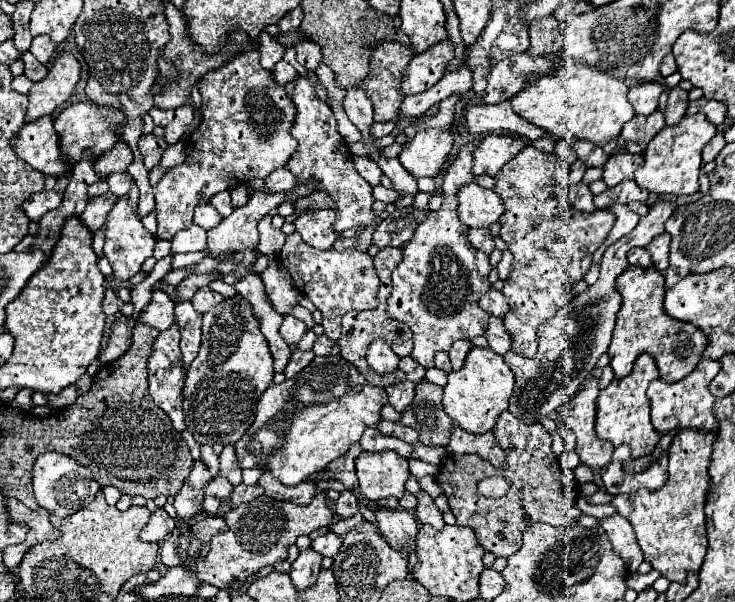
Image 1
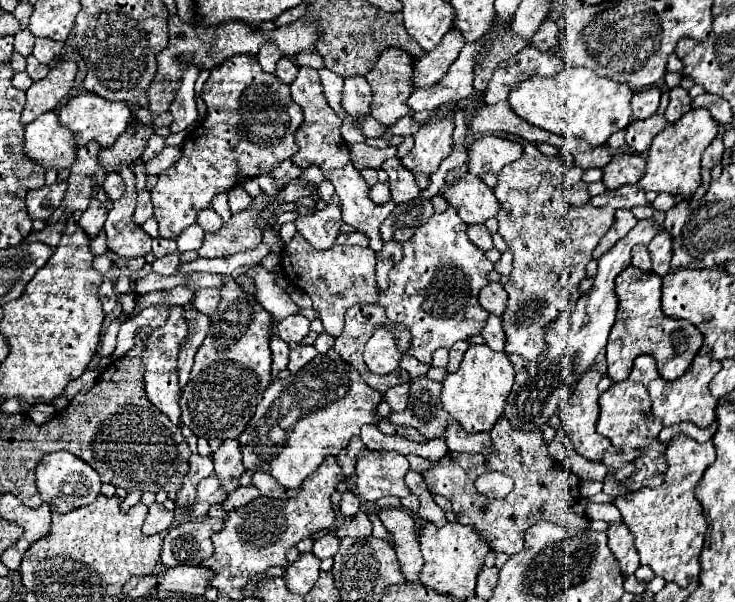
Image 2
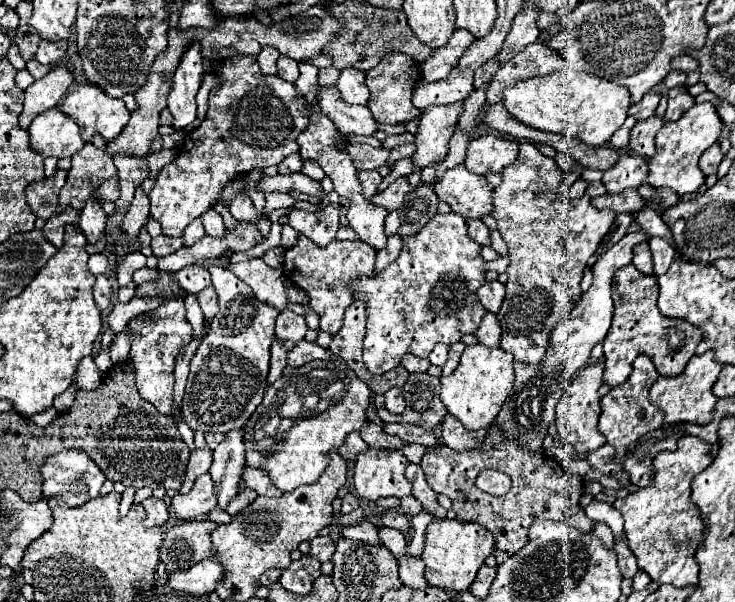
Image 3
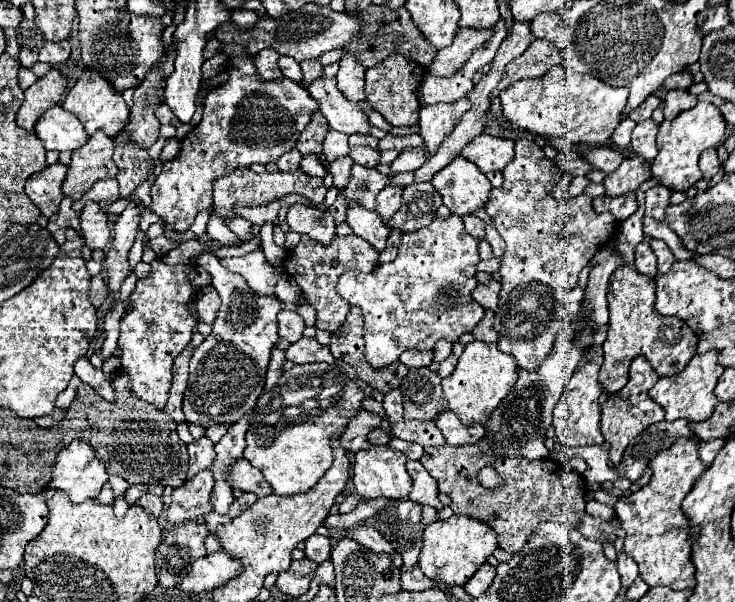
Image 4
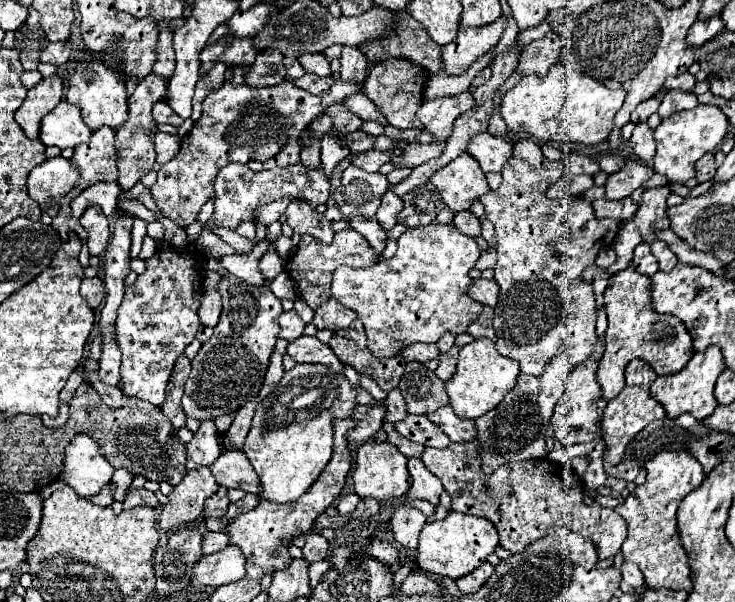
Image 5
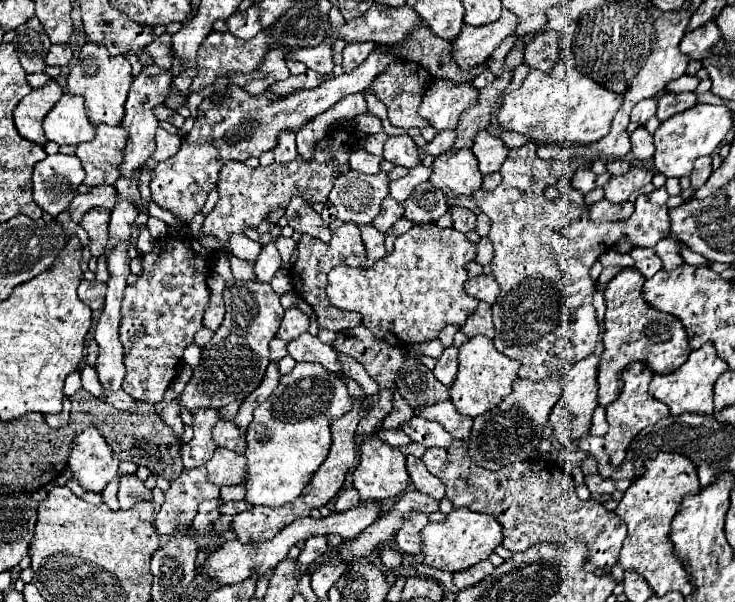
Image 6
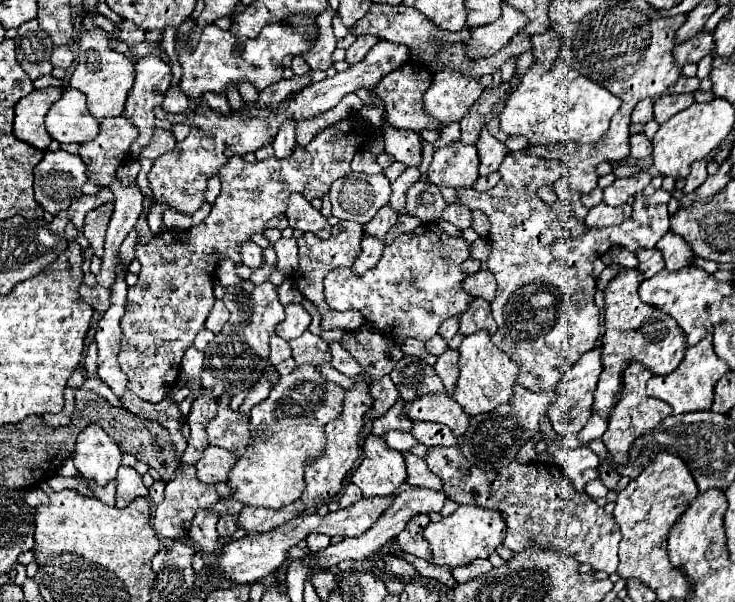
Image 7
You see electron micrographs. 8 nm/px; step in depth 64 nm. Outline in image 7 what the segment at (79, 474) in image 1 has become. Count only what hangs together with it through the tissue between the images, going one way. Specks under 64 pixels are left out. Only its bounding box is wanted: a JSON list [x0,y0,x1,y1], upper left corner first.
[74,424,122,486]

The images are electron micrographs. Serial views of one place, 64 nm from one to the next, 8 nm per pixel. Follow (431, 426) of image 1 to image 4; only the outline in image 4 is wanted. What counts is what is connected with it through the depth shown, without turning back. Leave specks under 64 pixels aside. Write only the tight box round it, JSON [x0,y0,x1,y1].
[400,368,446,420]

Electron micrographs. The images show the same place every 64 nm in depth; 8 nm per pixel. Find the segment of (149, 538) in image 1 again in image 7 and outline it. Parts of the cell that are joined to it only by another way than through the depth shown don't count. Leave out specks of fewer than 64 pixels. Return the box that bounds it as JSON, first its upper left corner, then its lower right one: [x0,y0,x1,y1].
[116,466,148,506]

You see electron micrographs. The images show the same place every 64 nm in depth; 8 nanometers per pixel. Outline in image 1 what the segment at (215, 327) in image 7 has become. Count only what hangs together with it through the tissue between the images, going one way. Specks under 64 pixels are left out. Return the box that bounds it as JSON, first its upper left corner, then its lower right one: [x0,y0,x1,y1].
[192,286,224,314]

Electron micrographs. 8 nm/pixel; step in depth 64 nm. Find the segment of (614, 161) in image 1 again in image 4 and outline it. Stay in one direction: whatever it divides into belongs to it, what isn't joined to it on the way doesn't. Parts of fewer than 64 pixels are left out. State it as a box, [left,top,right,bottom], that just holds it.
[604,158,652,198]

